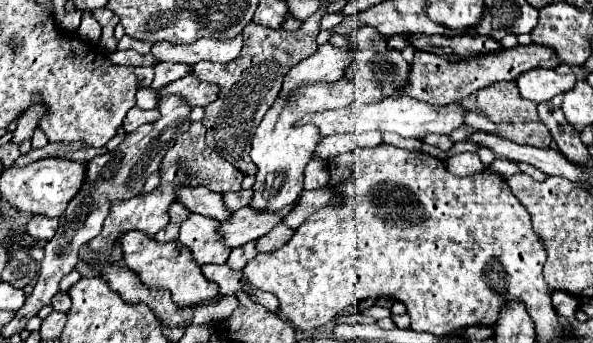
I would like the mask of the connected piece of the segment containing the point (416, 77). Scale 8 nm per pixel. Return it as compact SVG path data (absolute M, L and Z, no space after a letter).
M517 45L513 49L505 49L505 51L497 51L491 55L481 55L475 59L465 59L463 63L449 63L447 59L435 55L435 53L425 53L425 51L417 51L415 59L411 63L411 75L409 75L409 83L403 87L401 95L409 95L415 97L419 101L431 103L431 105L449 105L449 103L461 103L463 99L467 99L471 93L487 87L489 83L495 81L515 81L521 73L535 69L535 67L547 67L547 69L555 69L559 67L561 61L557 59L555 51L551 47L545 45Z

